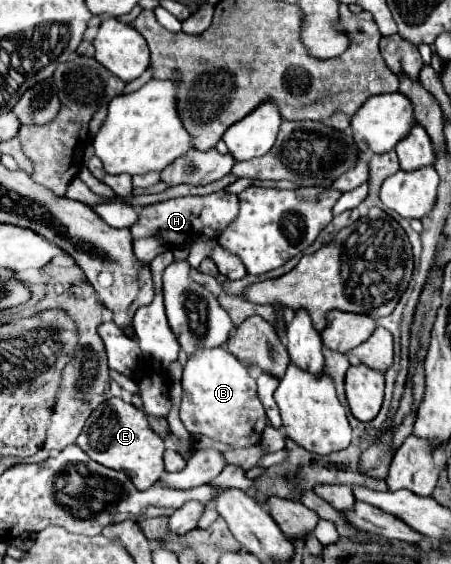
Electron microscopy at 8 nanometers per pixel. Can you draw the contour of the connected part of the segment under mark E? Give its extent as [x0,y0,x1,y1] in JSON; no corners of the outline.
[77,398,165,490]

